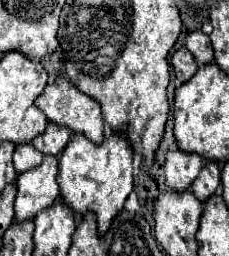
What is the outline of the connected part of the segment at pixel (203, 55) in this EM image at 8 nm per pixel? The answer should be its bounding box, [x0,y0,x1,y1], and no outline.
[185,29,213,65]

